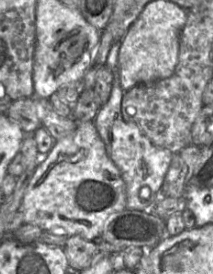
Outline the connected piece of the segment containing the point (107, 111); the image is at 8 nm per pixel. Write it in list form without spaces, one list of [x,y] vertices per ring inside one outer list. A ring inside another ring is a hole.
[[[121,41],[115,42],[108,54],[106,66],[113,73],[113,87],[108,102],[100,107],[94,124],[106,146],[106,153],[121,172],[126,185],[126,209],[145,211],[161,195],[161,188],[168,172],[173,153],[156,146],[134,122],[126,122],[121,104],[124,91],[120,83],[119,51]]]

